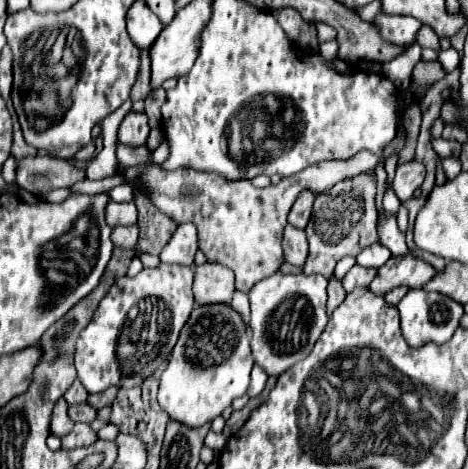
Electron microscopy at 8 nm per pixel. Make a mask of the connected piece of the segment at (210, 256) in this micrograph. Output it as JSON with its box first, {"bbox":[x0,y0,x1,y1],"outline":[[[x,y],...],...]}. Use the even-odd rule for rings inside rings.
{"bbox":[143,151,375,293],"outline":[[[361,151],[347,161],[323,161],[319,165],[311,165],[281,179],[279,185],[265,189],[259,189],[251,185],[251,181],[243,179],[243,193],[239,187],[241,181],[229,181],[217,173],[201,173],[191,169],[163,171],[159,165],[151,165],[143,175],[143,181],[149,187],[147,197],[153,199],[165,215],[171,215],[177,223],[193,223],[197,227],[199,249],[205,253],[207,261],[229,267],[235,273],[237,291],[249,293],[257,281],[271,277],[285,263],[281,249],[283,229],[287,225],[287,213],[299,193],[305,189],[321,193],[347,177],[373,171],[375,163],[375,155]]]}

